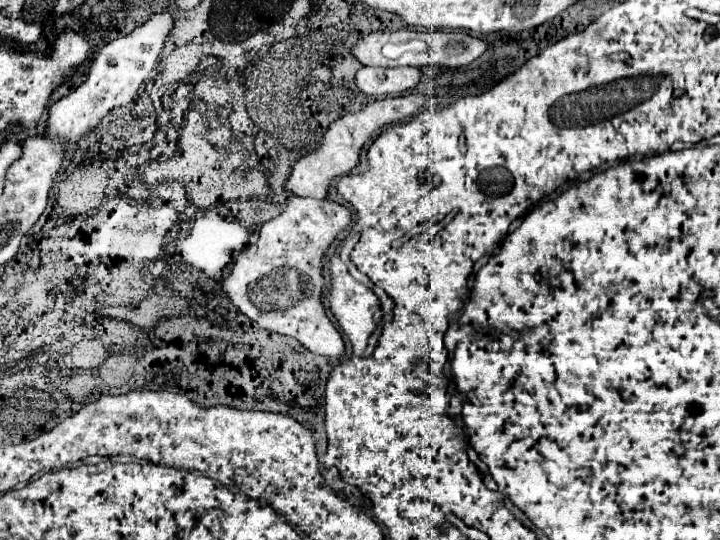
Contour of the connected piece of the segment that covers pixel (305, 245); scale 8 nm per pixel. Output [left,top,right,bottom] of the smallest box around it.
[223,197,351,357]

